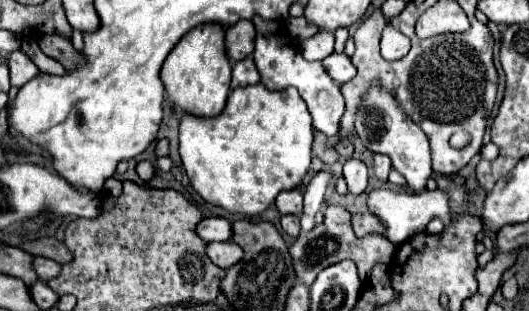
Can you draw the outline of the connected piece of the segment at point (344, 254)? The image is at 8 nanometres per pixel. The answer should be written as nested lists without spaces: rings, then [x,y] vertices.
[[[327,204],[325,206],[325,218],[321,224],[317,224],[311,232],[307,234],[301,234],[293,246],[289,248],[291,256],[293,256],[293,262],[295,262],[295,274],[299,280],[303,280],[307,286],[313,284],[313,280],[317,278],[317,274],[339,262],[339,260],[355,260],[357,268],[359,268],[359,274],[361,274],[361,282],[367,282],[369,280],[369,274],[371,274],[371,268],[377,264],[377,262],[391,262],[393,256],[395,256],[395,246],[389,244],[389,240],[385,240],[383,236],[365,236],[365,238],[357,238],[351,230],[351,214],[347,208],[343,206],[333,206],[333,204]]]

